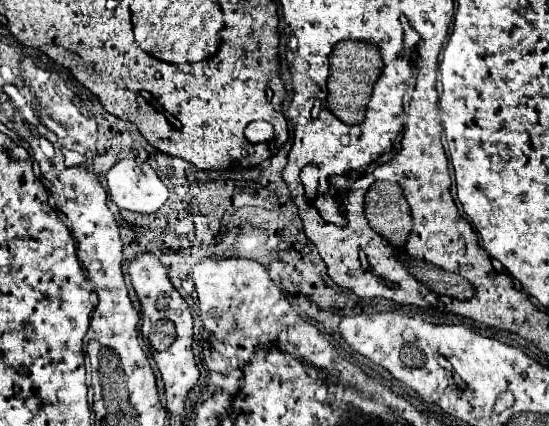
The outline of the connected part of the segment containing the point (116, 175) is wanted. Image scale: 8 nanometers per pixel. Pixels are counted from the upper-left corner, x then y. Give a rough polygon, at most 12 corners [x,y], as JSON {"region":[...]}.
{"region":[[148,164],[110,168],[108,192],[122,210],[154,214],[168,188]]}

